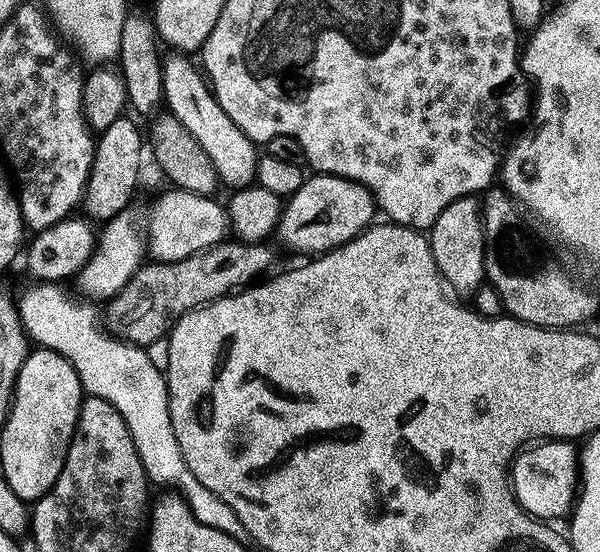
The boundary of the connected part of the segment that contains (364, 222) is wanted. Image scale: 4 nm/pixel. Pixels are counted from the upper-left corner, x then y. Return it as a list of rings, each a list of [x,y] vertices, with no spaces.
[[[310,174],[303,179],[300,190],[285,201],[276,236],[282,239],[284,247],[314,258],[347,244],[366,231],[375,223],[374,212],[374,195],[364,185],[339,176]]]

